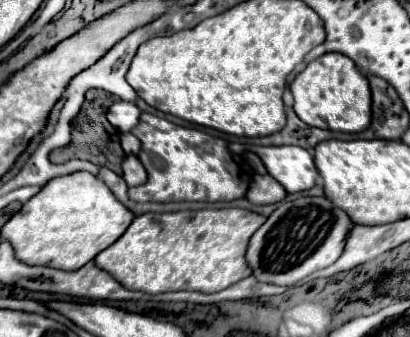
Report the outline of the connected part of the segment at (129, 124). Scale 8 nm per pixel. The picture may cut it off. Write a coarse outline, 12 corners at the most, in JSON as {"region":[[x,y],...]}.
{"region":[[114,102],[108,122],[130,132],[142,116],[134,102]]}

